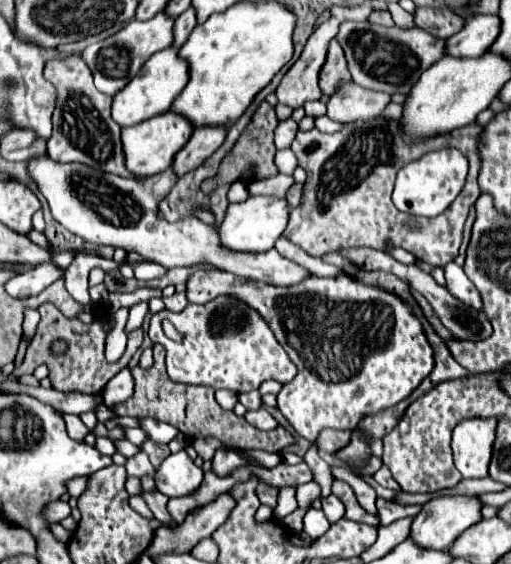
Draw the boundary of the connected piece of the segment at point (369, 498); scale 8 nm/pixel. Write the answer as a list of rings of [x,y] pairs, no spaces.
[[[333,466],[333,476],[337,478],[337,480],[343,480],[343,482],[347,482],[351,488],[353,488],[353,492],[357,494],[357,500],[359,500],[359,504],[367,510],[367,512],[375,512],[375,490],[361,478],[361,476],[357,476],[355,472],[351,472],[351,470],[347,470],[347,468],[341,468],[341,466]]]

